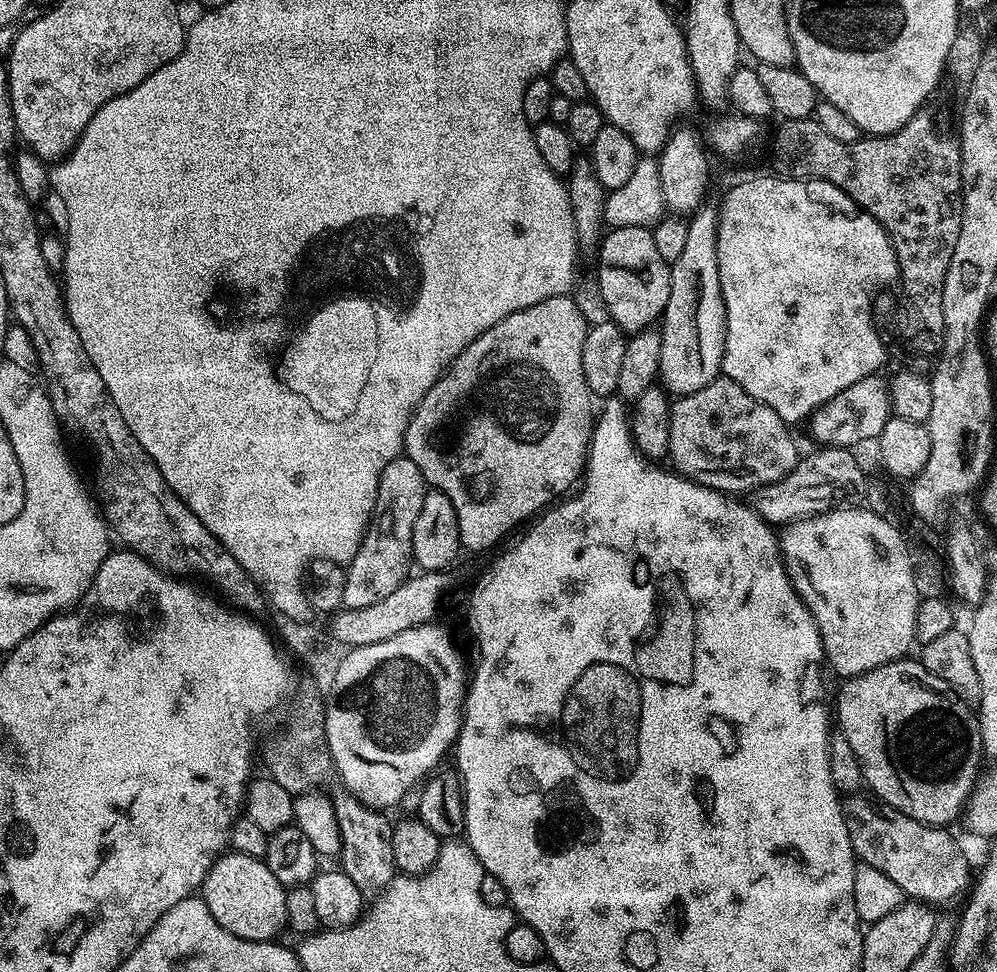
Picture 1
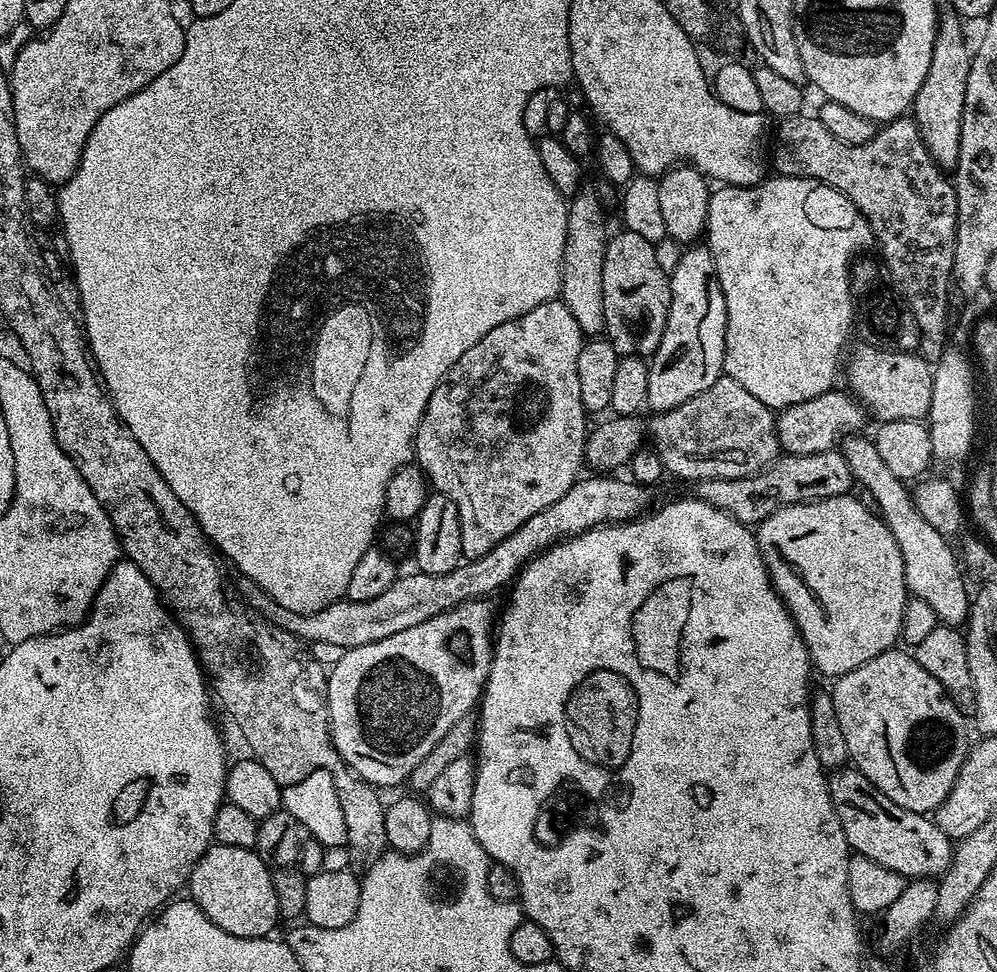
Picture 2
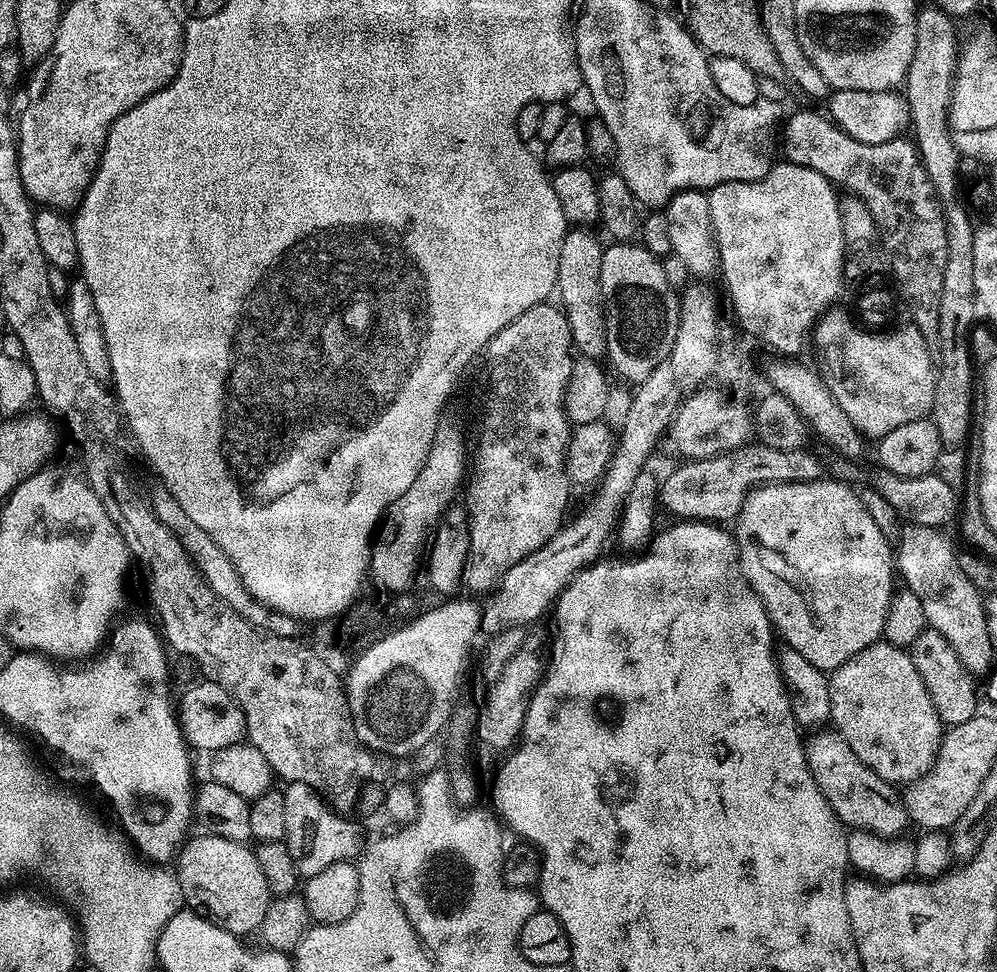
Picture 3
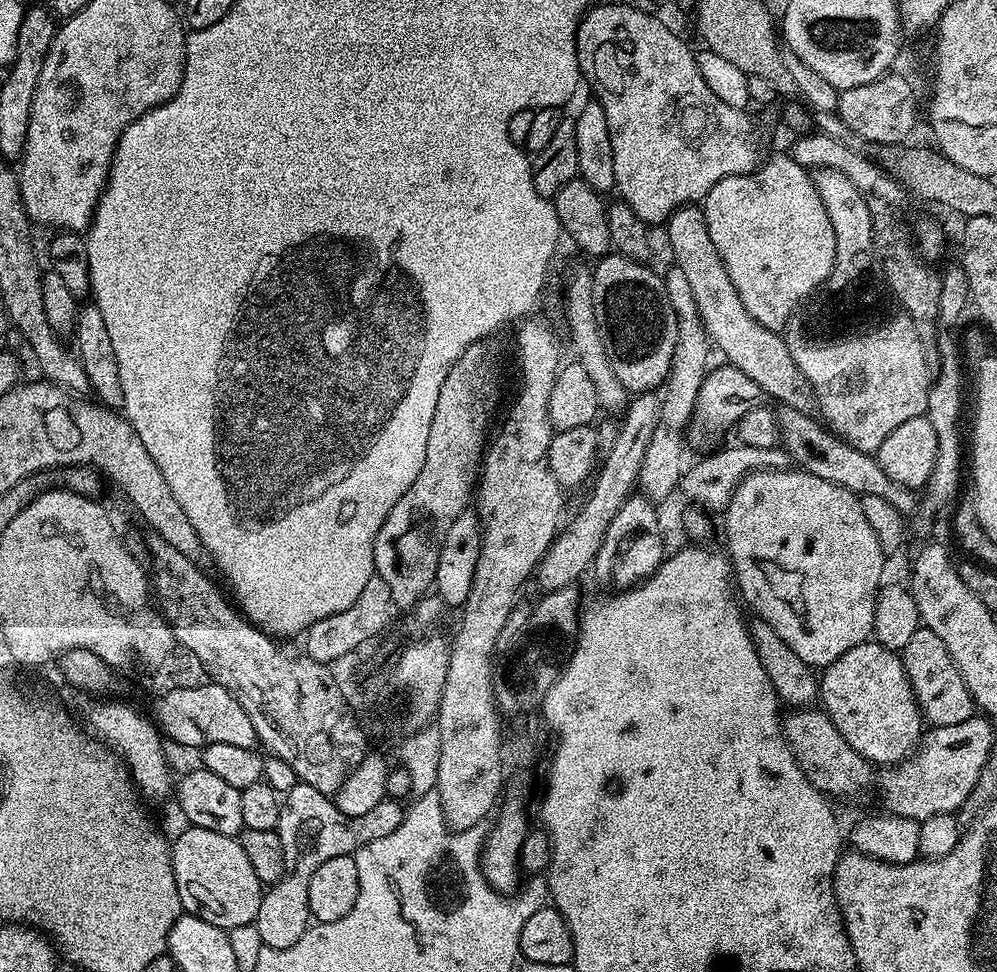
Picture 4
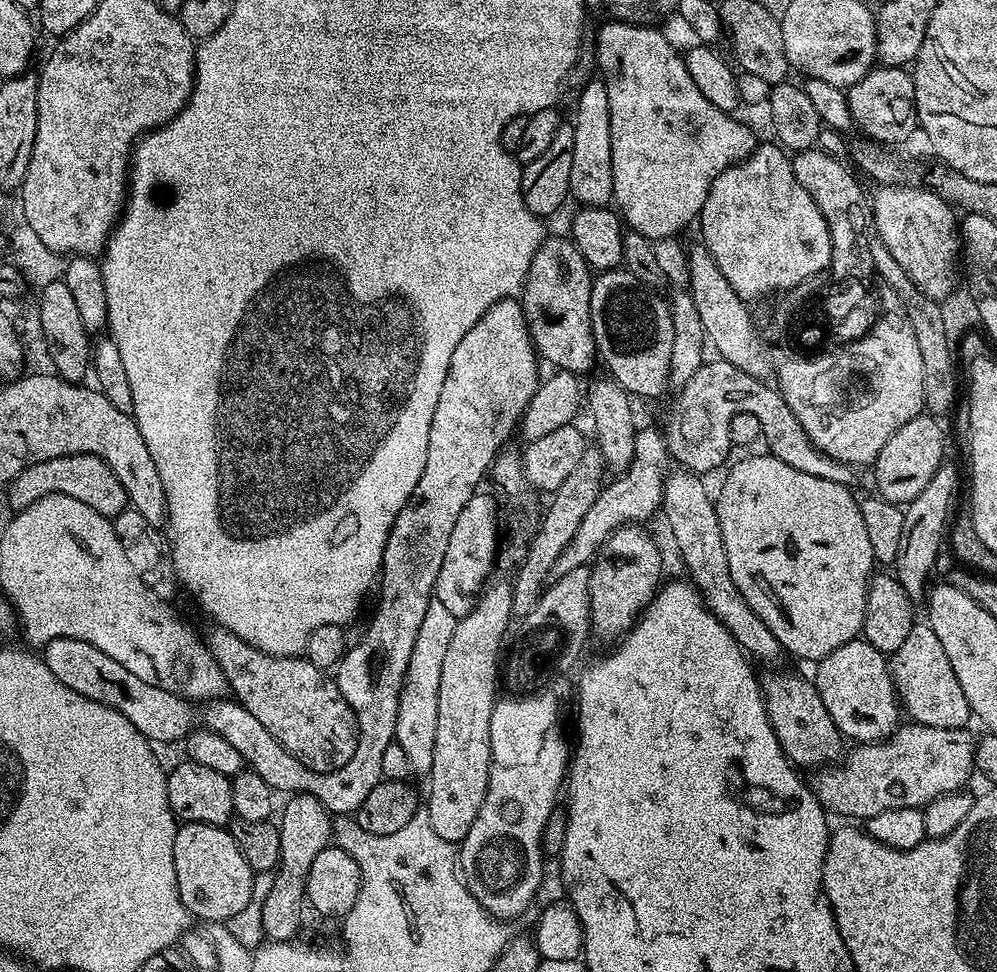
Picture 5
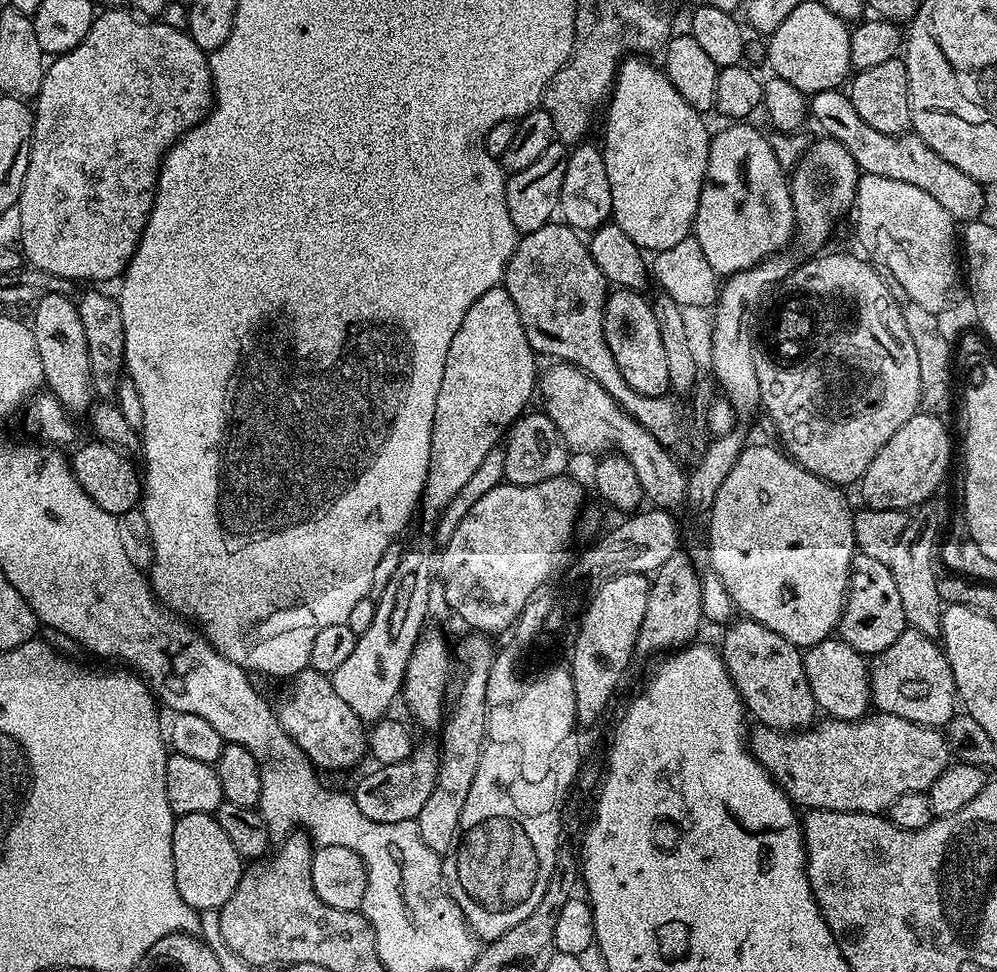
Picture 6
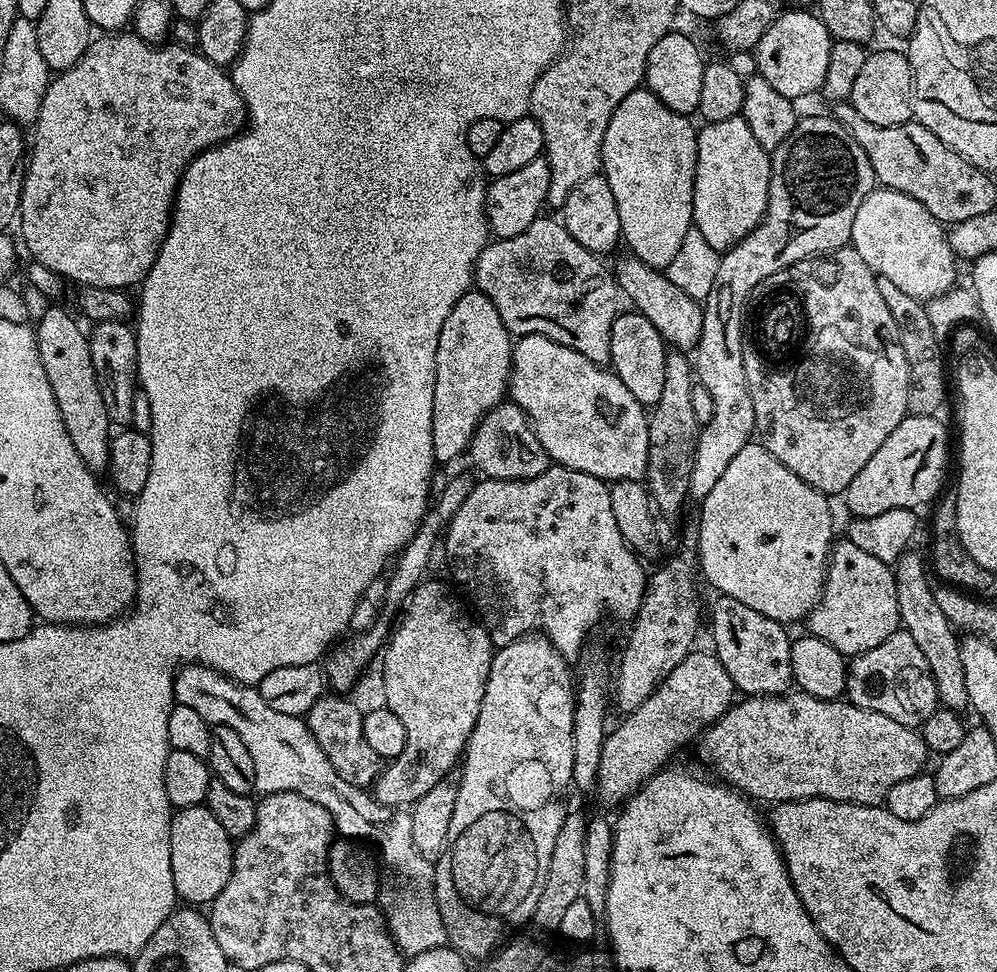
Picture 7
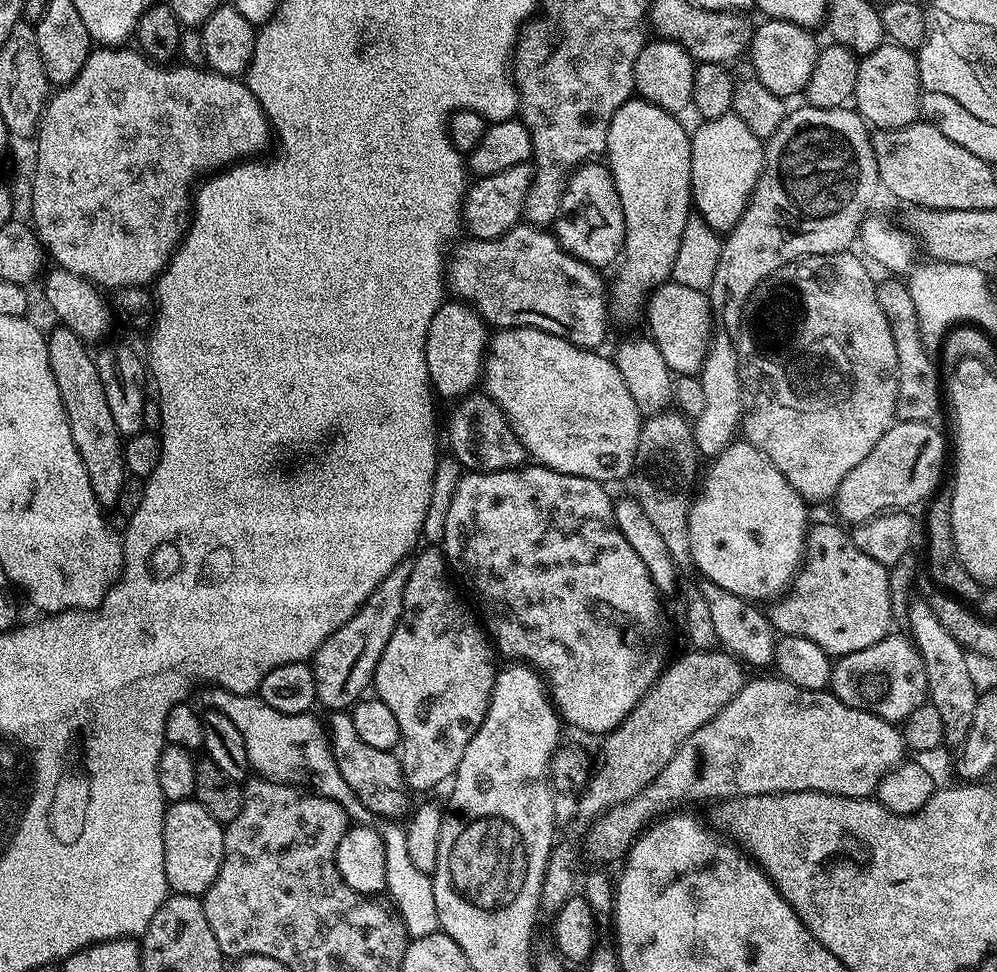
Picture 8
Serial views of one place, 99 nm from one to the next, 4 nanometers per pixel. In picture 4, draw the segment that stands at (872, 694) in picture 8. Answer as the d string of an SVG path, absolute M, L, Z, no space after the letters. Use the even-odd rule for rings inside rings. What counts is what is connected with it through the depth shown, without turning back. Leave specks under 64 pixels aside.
M920 627L902 649L902 659L921 717L929 725L938 728L958 726L958 722L966 722L972 717L974 705L970 690L966 690L966 682L962 682L962 674L958 674L958 666L954 666L950 650L946 650L934 630Z

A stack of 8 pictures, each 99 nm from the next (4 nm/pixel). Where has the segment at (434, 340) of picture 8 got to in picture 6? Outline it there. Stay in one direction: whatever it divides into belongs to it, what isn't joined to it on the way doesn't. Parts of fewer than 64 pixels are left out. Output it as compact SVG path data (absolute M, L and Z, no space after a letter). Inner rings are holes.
M502 286L486 290L486 294L479 296L474 306L466 310L466 318L462 318L462 324L450 342L450 350L446 350L446 370L442 370L442 386L438 390L434 426L430 434L430 466L418 505L421 517L424 515L429 522L435 522L440 512L446 510L450 500L478 469L486 454L505 439L513 421L525 414L529 407L528 399L532 392L534 396L538 388L536 360L537 353L532 351L526 330L522 330L518 310L514 310L510 294Z

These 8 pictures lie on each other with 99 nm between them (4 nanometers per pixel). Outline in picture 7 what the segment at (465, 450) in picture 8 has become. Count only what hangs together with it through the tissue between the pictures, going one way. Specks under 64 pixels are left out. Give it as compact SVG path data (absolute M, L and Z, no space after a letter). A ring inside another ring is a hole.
M511 402L498 404L483 417L472 436L467 455L483 477L493 480L529 480L550 466L548 455L538 442L525 412Z

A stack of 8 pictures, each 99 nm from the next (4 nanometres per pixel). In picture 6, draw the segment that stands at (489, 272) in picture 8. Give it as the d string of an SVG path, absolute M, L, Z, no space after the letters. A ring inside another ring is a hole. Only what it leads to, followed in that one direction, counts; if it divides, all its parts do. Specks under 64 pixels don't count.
M550 222L538 230L523 233L504 269L502 287L510 294L514 310L518 310L522 330L526 330L533 352L581 368L659 444L673 446L679 442L680 412L672 398L638 394L622 378L622 370L618 370L614 354L606 346L602 318L610 285L602 270L598 270L581 233L563 222Z

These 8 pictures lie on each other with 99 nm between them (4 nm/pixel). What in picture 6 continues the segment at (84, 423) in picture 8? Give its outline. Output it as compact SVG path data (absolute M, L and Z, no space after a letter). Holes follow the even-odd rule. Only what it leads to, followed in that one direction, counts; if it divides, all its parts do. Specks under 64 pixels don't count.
M48 294L38 300L34 306L36 349L42 359L44 384L47 391L59 398L59 402L69 415L84 415L94 402L92 379L90 378L89 351L86 347L86 334L82 327L81 316L77 313L76 303L71 297L60 294Z

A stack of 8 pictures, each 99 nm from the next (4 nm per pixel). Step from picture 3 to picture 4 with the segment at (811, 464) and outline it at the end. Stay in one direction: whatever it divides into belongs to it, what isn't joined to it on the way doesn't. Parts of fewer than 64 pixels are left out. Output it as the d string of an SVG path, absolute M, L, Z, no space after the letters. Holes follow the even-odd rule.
M737 443L736 448L721 447L713 450L700 460L696 465L689 467L680 477L678 485L679 491L685 492L688 496L693 496L697 500L699 507L709 514L723 513L727 509L728 503L732 500L734 490L752 472L761 472L769 468L778 470L788 468L790 457L783 447L763 448L762 446L746 446Z

